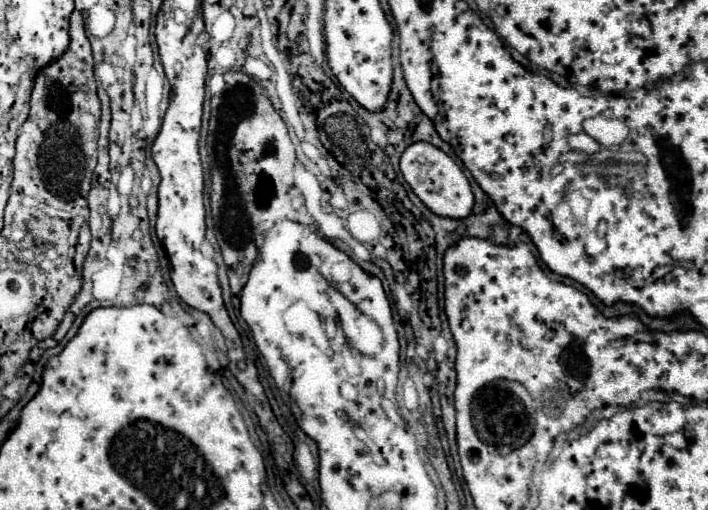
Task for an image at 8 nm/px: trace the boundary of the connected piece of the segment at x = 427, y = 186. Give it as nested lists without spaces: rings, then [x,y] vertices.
[[[415,143],[401,155],[401,173],[405,181],[411,185],[413,193],[435,213],[441,217],[467,217],[473,209],[473,191],[459,169],[459,165],[441,149],[431,143]]]

